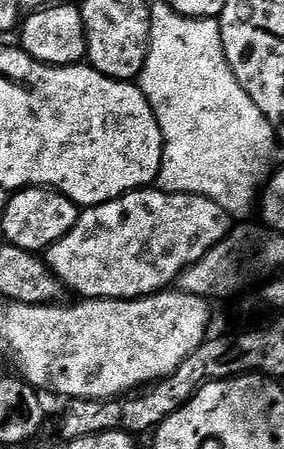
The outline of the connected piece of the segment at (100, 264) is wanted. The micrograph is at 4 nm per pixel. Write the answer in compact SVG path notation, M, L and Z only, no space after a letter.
M150 186L142 188L135 192L128 192L125 196L120 196L114 200L108 200L105 204L96 204L93 208L86 208L78 215L75 226L64 236L59 238L59 242L55 242L44 253L43 259L48 265L50 271L54 273L65 285L70 293L78 292L78 297L86 300L139 300L142 296L154 296L155 293L168 289L169 284L178 279L185 269L190 268L195 262L199 262L199 258L206 256L210 250L218 244L219 241L225 239L231 231L231 218L223 210L223 206L219 206L215 202L211 202L211 198L206 196L192 196L186 192L163 192L156 187Z

